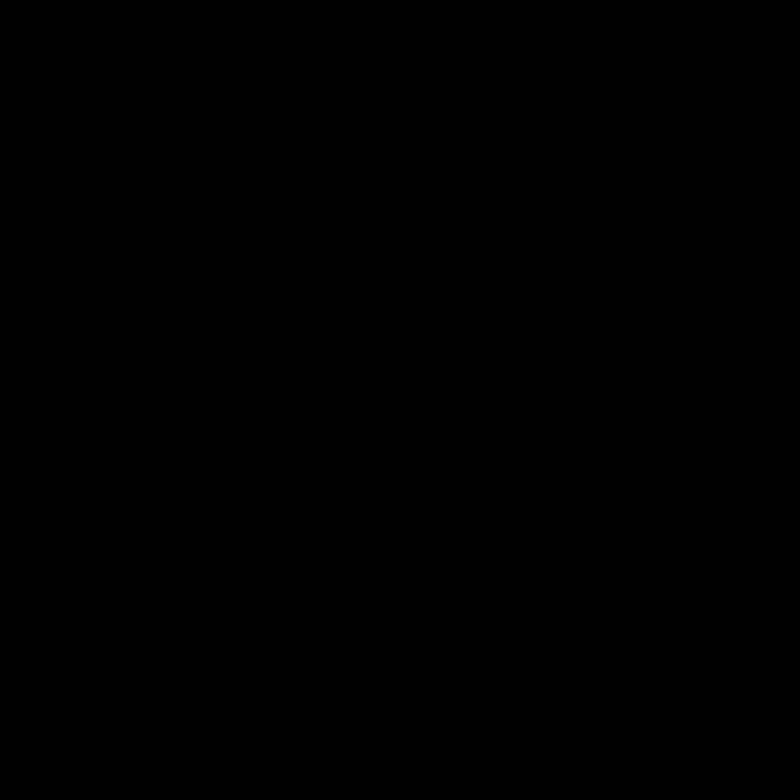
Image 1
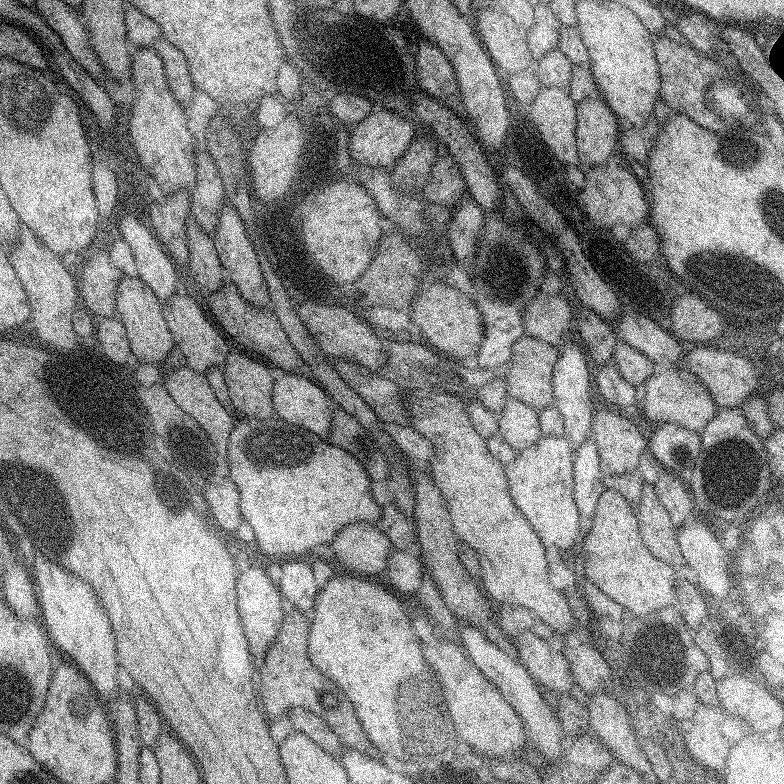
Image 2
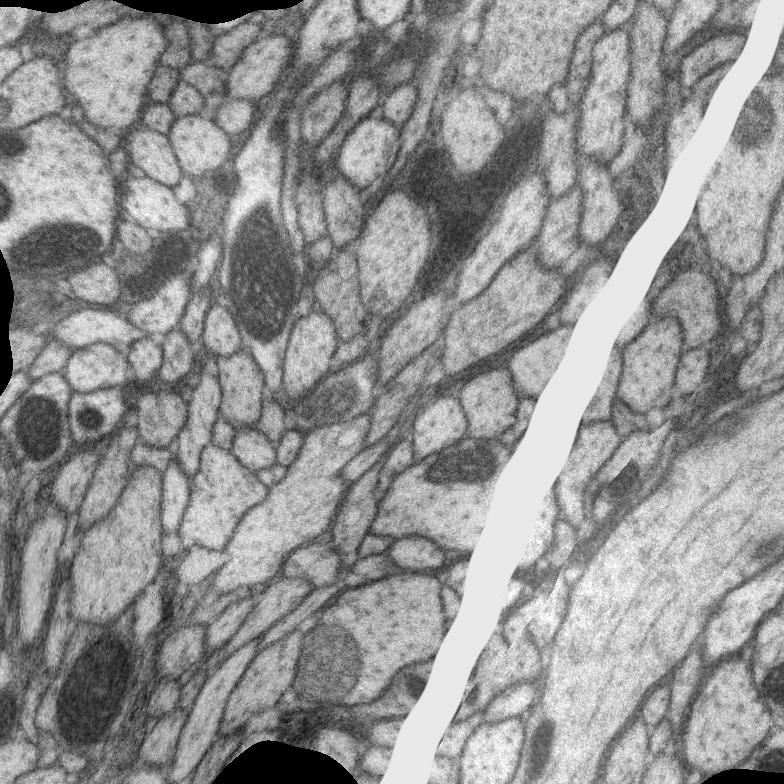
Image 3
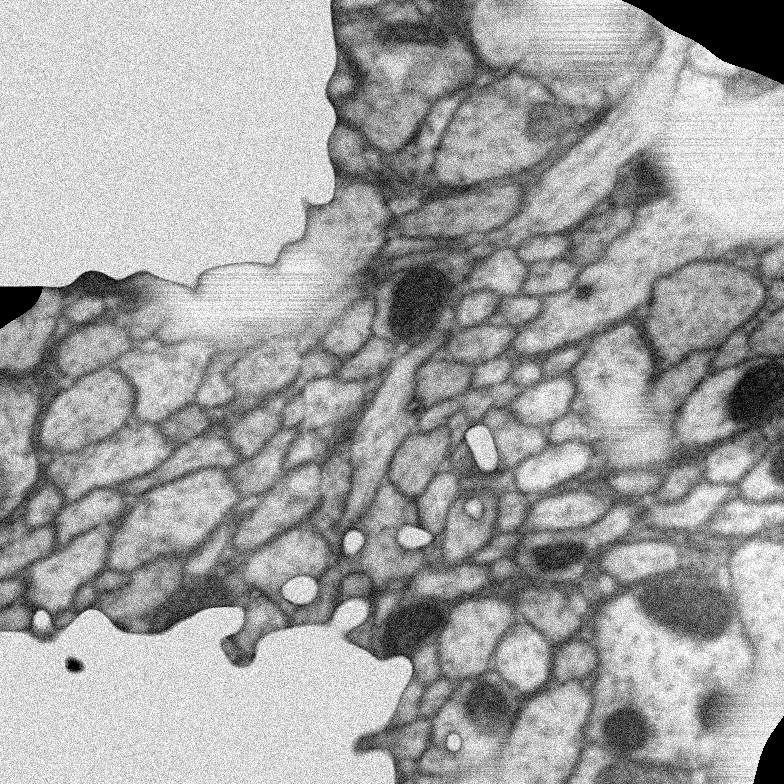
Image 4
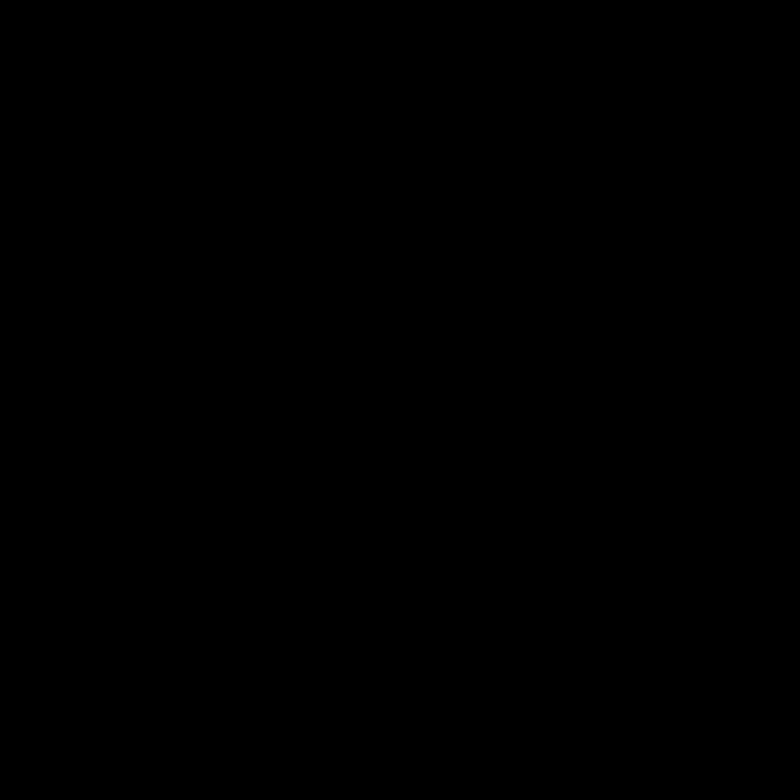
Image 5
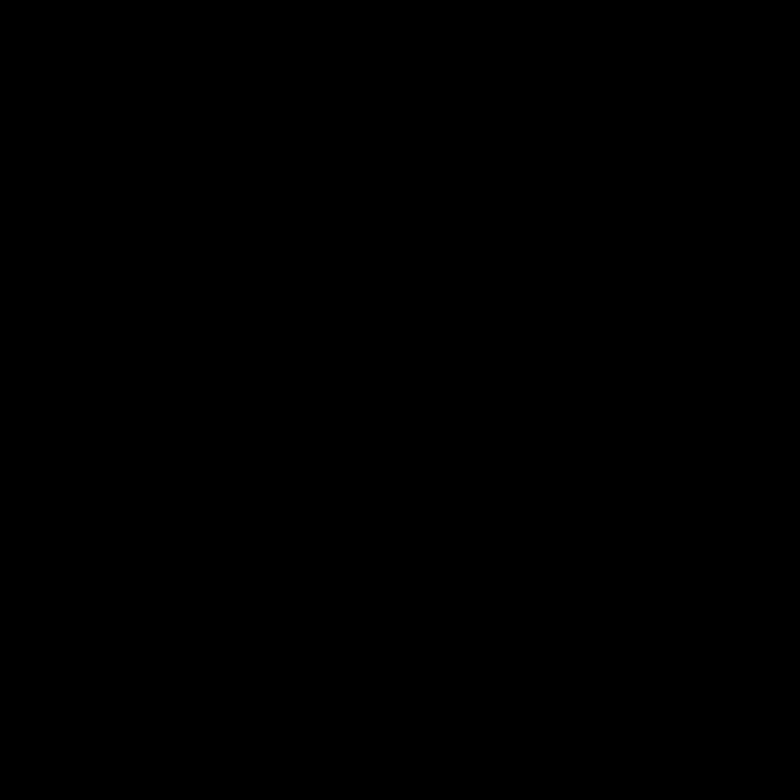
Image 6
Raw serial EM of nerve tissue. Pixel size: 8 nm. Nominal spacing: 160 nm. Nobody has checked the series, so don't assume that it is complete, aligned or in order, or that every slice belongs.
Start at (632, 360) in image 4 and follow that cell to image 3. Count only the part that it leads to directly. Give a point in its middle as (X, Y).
(226, 487)

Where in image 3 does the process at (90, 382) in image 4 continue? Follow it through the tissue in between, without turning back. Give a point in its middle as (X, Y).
(648, 384)

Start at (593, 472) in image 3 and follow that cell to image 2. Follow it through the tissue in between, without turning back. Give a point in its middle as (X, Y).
(191, 391)

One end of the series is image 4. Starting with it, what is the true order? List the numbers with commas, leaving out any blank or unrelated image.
4, 2, 3

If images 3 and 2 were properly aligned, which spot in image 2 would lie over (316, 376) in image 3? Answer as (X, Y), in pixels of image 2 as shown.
(435, 341)

